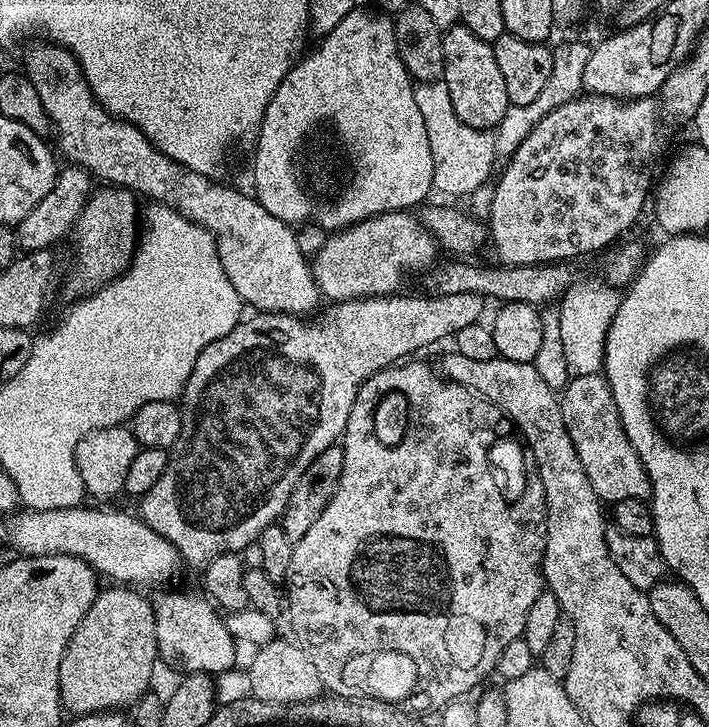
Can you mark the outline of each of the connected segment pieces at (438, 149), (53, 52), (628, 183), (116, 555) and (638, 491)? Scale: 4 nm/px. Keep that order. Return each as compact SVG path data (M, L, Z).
M444 81L419 83L415 87L415 102L426 127L430 152L434 161L433 187L448 196L470 196L485 185L496 164L494 137L485 129L466 126L457 118Z
M44 42L41 48L32 48L28 52L28 69L26 69L26 75L31 80L34 90L38 90L38 98L42 102L42 106L46 110L46 114L51 118L54 125L54 137L60 143L59 155L65 156L65 161L71 162L75 167L84 168L87 172L91 172L93 177L102 179L101 181L107 182L112 186L119 186L127 188L129 192L133 194L139 194L141 197L149 196L149 201L165 204L167 208L173 208L175 212L181 212L181 214L191 220L193 224L201 224L210 235L216 239L216 249L218 250L218 258L222 262L222 270L226 270L226 278L230 278L230 286L234 286L236 293L240 295L241 301L245 305L253 304L256 310L259 310L264 314L304 314L300 312L308 312L316 304L316 299L321 299L322 293L319 288L316 287L314 278L312 277L312 270L309 261L302 254L302 250L298 248L298 242L296 241L296 232L293 231L289 225L282 223L278 218L274 218L274 214L270 214L261 204L256 200L255 195L249 194L248 196L244 192L239 192L236 188L226 188L222 184L212 184L213 182L209 177L202 176L197 172L191 172L188 168L182 167L181 164L175 164L166 154L157 152L152 146L152 142L147 140L144 136L144 132L140 128L136 128L133 124L126 123L125 120L118 120L109 116L108 112L96 101L96 96L92 92L92 87L86 82L84 77L84 71L80 69L80 64L77 62L75 56L63 46L53 46L51 43Z
M584 94L558 106L550 114L546 114L538 122L538 126L535 126L534 130L526 135L526 140L518 146L507 163L503 165L505 166L504 173L501 174L500 181L492 188L492 204L489 206L486 217L486 232L490 237L490 248L492 244L497 258L500 259L497 261L510 268L525 268L528 264L541 266L557 262L572 262L575 256L588 256L591 252L600 251L603 253L609 246L615 245L621 239L619 236L639 218L640 211L643 208L645 211L646 201L649 199L650 189L654 184L652 167L656 164L656 152L652 149L652 143L656 140L656 131L659 130L660 124L662 125L662 120L658 115L658 104L652 98L621 102L611 100L608 96Z
M63 508L62 510L20 510L9 515L3 521L4 540L13 548L13 553L20 556L49 556L62 554L63 556L76 556L86 561L91 568L95 568L101 577L109 576L109 581L120 586L140 586L136 584L164 584L176 576L176 571L182 568L180 551L166 538L150 526L146 526L139 515L128 512L103 512L100 508Z
M603 375L575 376L567 381L559 397L562 422L570 442L584 467L586 478L597 499L615 506L619 500L647 497L652 489L648 472L642 466L628 435L618 427L618 417L612 402L612 391Z

